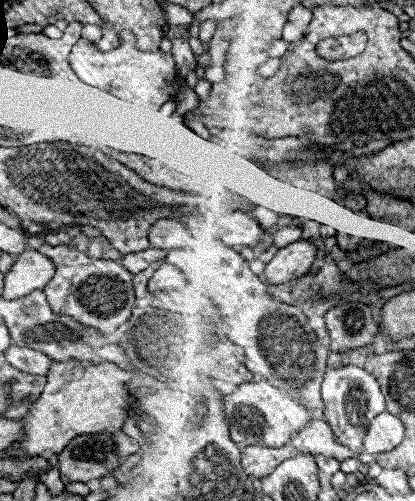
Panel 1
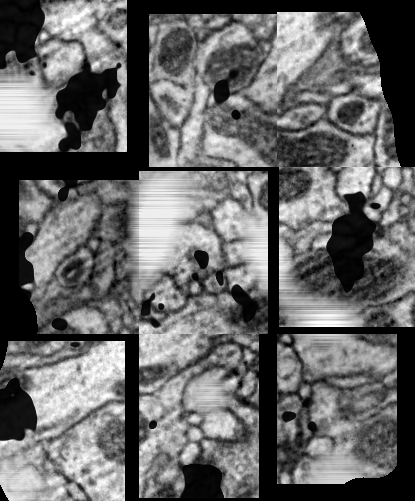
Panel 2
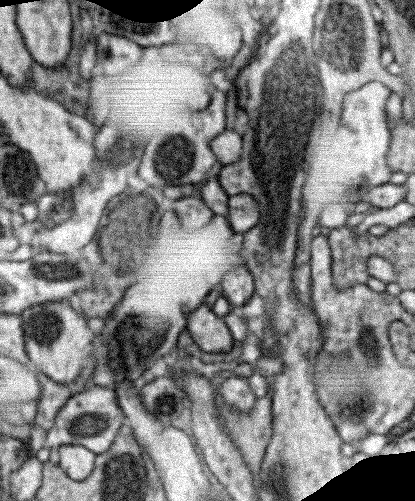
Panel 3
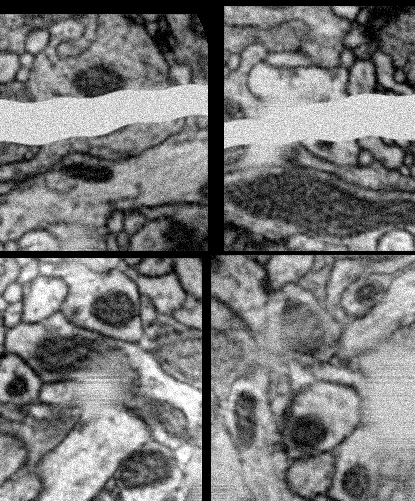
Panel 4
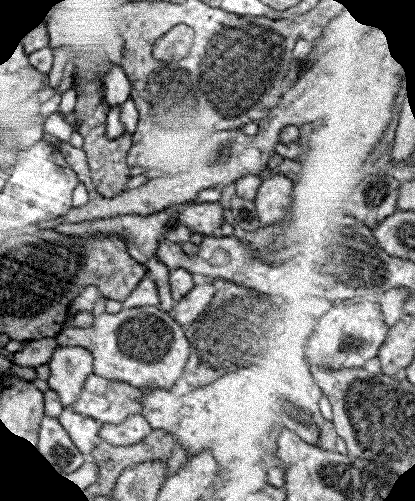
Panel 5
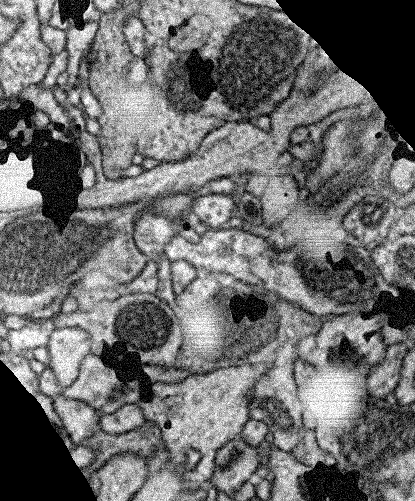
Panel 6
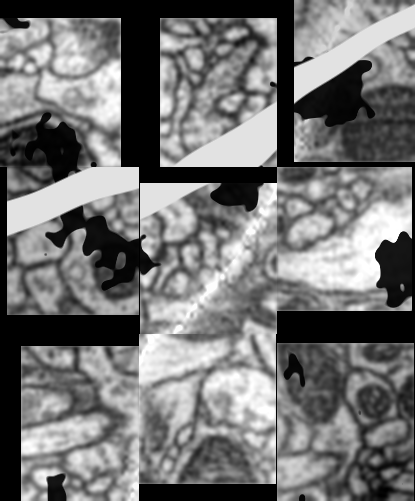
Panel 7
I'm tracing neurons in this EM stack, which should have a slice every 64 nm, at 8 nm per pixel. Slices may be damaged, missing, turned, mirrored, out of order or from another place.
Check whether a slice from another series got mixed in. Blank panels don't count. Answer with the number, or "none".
none

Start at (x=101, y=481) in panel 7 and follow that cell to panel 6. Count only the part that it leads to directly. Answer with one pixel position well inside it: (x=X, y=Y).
(x=247, y=491)

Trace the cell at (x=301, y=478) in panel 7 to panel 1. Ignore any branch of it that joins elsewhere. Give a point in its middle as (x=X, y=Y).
(x=259, y=461)

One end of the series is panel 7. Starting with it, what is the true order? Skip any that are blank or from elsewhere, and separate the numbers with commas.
7, 5, 6, 1, 3, 4, 2

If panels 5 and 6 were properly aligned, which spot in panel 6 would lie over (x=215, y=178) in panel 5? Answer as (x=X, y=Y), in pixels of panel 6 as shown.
(x=223, y=171)

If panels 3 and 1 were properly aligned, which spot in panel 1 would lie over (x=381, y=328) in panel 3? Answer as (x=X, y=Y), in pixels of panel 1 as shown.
(x=321, y=67)

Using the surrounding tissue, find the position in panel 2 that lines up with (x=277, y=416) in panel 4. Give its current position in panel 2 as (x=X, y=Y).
(x=105, y=114)

